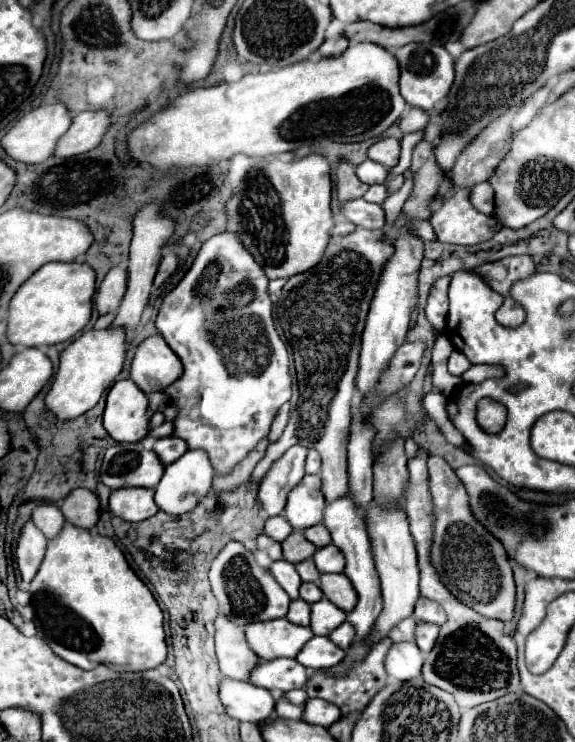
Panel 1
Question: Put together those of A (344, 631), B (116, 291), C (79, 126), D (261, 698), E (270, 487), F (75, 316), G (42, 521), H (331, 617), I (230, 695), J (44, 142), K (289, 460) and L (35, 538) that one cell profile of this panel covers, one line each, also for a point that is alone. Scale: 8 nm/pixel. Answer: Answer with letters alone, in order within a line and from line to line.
A
B
C
D I
E K
F
G
H
J
L

